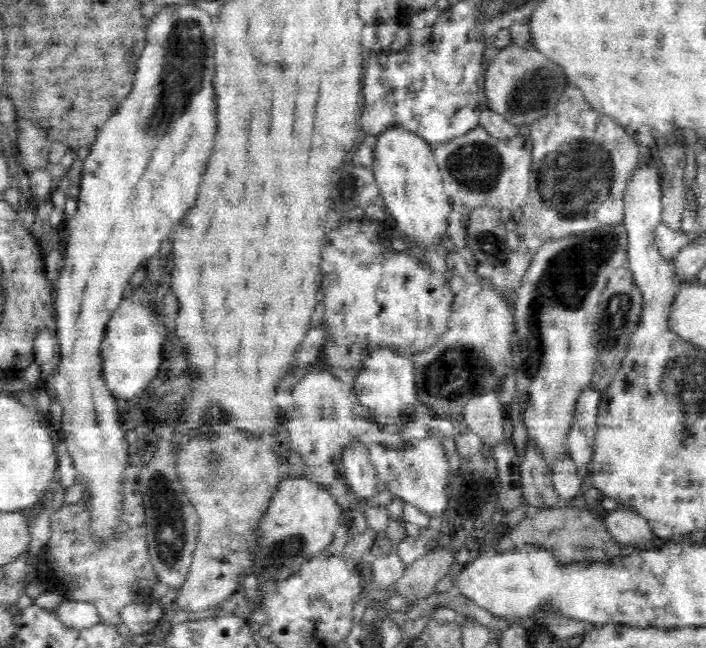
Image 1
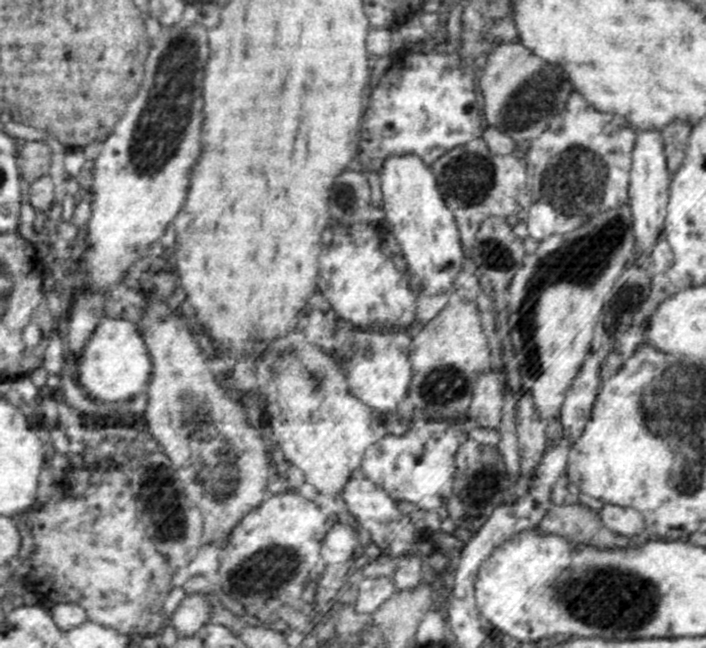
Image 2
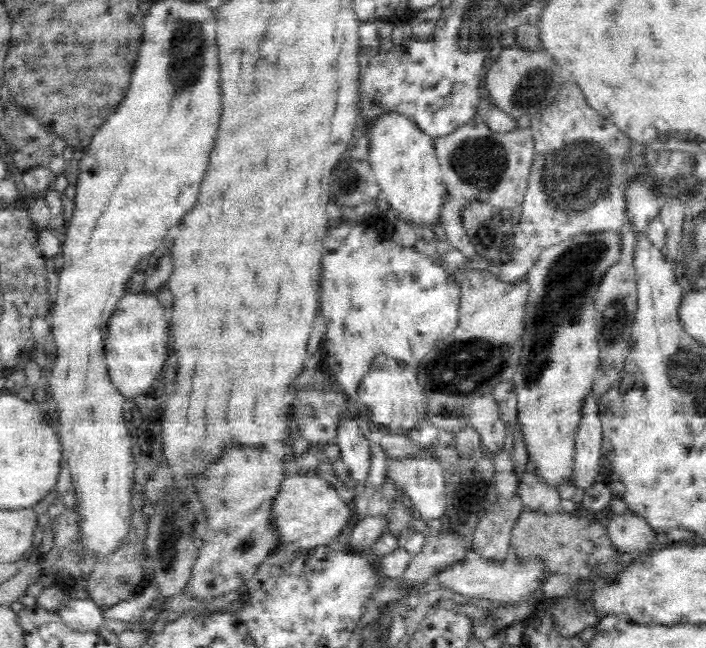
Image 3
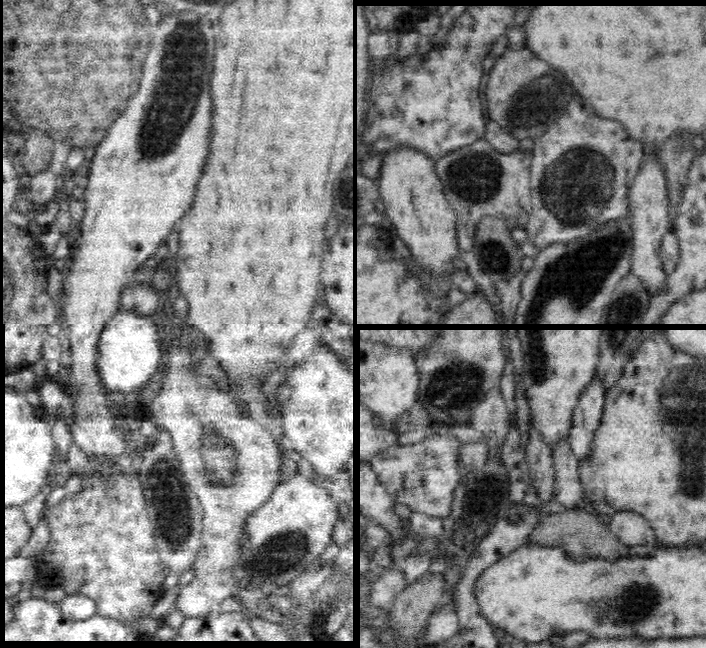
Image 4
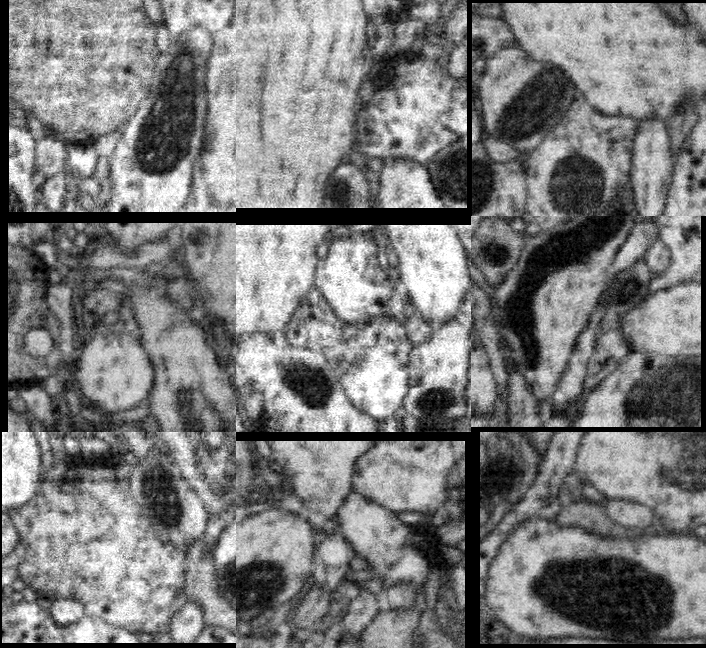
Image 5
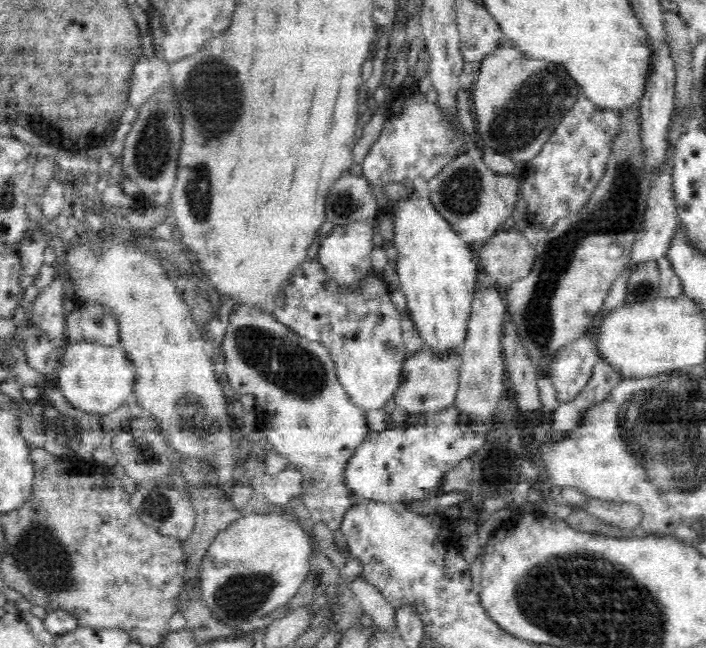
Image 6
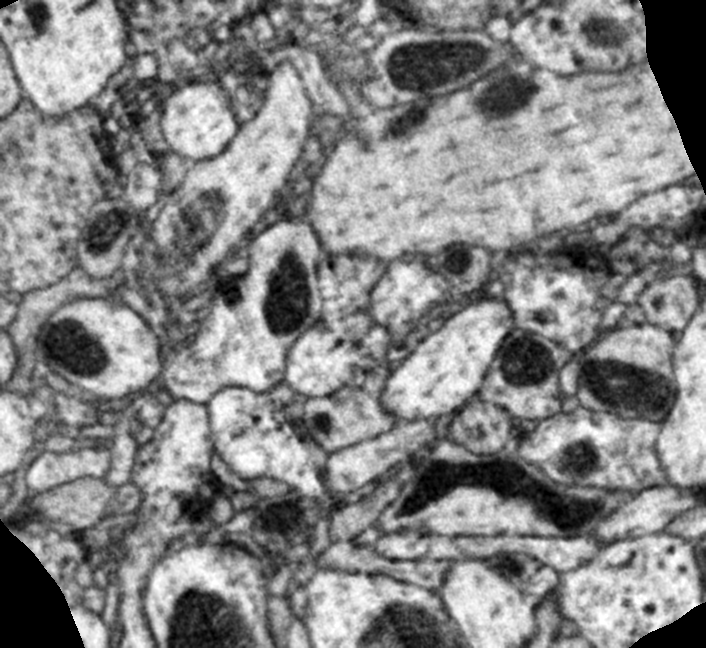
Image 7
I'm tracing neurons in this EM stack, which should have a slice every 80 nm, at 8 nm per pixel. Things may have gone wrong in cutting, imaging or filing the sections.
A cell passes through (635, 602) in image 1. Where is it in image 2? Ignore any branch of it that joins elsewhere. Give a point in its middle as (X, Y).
(534, 587)

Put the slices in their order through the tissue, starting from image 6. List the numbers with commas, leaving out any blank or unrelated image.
6, 7, 5, 2, 4, 1, 3

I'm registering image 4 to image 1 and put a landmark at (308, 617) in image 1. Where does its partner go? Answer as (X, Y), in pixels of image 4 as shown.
(313, 610)

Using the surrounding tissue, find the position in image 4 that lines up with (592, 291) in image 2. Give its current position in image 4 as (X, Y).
(595, 297)

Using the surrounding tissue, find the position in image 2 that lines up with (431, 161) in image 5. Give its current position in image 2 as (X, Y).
(435, 169)

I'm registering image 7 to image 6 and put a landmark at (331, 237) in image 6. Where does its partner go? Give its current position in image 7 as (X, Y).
(421, 265)

